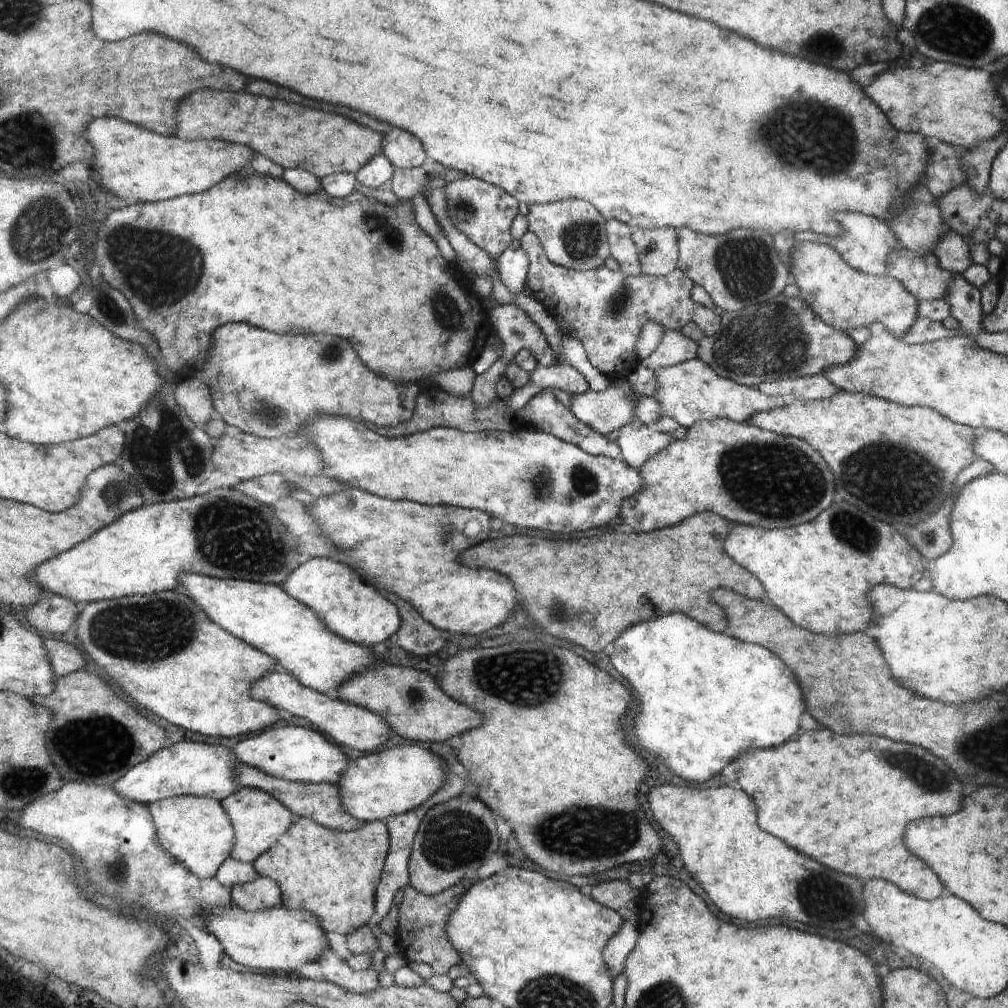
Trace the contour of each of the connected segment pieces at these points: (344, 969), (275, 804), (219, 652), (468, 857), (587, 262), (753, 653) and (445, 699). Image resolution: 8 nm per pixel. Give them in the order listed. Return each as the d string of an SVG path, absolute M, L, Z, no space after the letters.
M326 947L315 962L331 983L340 985L353 993L373 991L379 987L378 972L371 966L367 969L354 970L332 947Z
M242 787L236 791L235 795L229 796L222 802L231 814L237 832L237 843L232 857L247 863L252 863L263 852L276 847L280 838L292 827L293 820L296 818L284 803L270 793L257 788Z
M162 591L154 596L132 595L96 601L80 615L77 631L94 670L110 678L114 684L118 682L136 698L134 704L146 707L176 726L208 736L238 738L242 734L254 734L274 727L285 716L273 704L252 696L253 685L279 669L277 660L218 624L188 594Z
M454 797L445 803L431 806L421 820L413 840L413 847L409 858L409 884L426 895L440 894L460 883L464 876L476 872L498 848L498 832L496 824L488 814L488 808L480 800L461 800Z
M564 200L550 204L529 205L528 228L540 239L545 255L554 264L579 271L597 269L612 256L610 249L607 218L604 218L592 204L586 200Z
M668 614L668 616L656 618L654 622L644 622L636 628L624 632L624 636L620 636L620 640L614 642L614 652L610 656L610 662L628 682L634 684L636 698L638 698L638 702L642 702L642 718L640 718L640 714L634 718L632 736L636 736L638 744L642 738L642 746L648 748L650 752L658 754L660 758L664 758L668 762L668 766L680 778L694 780L694 782L706 782L712 776L716 776L726 764L730 764L738 754L746 752L748 748L776 748L776 746L784 744L786 740L790 740L796 732L800 732L800 716L806 712L806 702L804 702L802 690L798 690L797 676L792 672L792 668L782 658L776 656L776 653L773 653L771 649L740 641L726 632L718 634L684 614Z
M378 662L370 671L355 675L345 683L338 698L383 716L391 724L393 734L416 742L431 742L434 745L452 736L482 727L484 722L480 712L474 712L472 707L444 692L434 675L402 665Z

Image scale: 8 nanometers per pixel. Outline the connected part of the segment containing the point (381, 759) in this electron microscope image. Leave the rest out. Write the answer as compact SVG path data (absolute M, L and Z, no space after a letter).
M410 744L356 758L338 784L341 803L361 821L385 823L391 817L406 815L422 807L435 793L440 792L449 780L447 766L451 763L436 751Z

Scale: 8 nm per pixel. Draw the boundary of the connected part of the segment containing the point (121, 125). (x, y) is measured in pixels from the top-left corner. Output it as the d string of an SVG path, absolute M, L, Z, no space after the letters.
M123 118L96 120L89 133L97 148L96 158L89 165L101 174L101 186L128 200L167 201L208 192L228 176L244 171L244 164L254 156L245 144L216 139L188 140L178 134L166 136Z

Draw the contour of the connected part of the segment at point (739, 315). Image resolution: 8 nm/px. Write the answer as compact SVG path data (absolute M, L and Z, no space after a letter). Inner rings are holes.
M695 285L691 291L694 300L706 308L713 309L721 318L720 336L706 337L697 344L697 358L709 364L721 377L727 377L738 384L755 387L771 380L782 378L793 379L822 375L837 365L850 363L859 356L857 344L847 333L832 328L820 318L811 306L800 298L791 297L771 300L766 303L756 303L739 311L725 311L715 305L715 301L700 285Z

